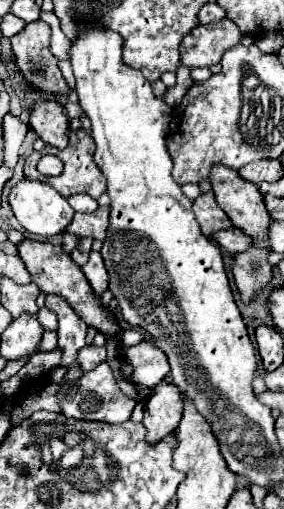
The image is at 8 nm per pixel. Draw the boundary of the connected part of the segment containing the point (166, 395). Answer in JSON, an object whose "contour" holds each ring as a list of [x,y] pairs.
{"contour":[[[162,380],[146,400],[142,424],[148,430],[148,442],[158,442],[160,438],[172,434],[182,418],[184,398],[180,390]]]}

